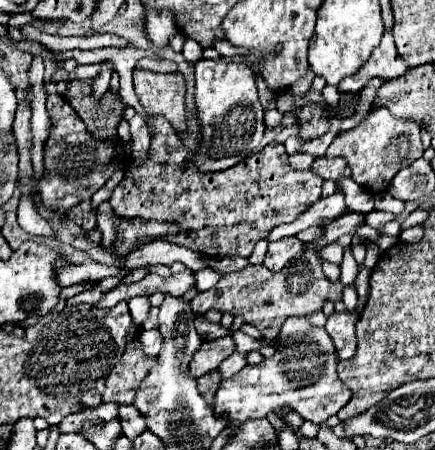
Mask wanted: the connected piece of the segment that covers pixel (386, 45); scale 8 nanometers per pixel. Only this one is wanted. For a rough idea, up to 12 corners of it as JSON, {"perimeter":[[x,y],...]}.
{"perimeter":[[383,33],[357,75],[337,85],[339,93],[359,93],[371,79],[405,75],[393,33]]}

